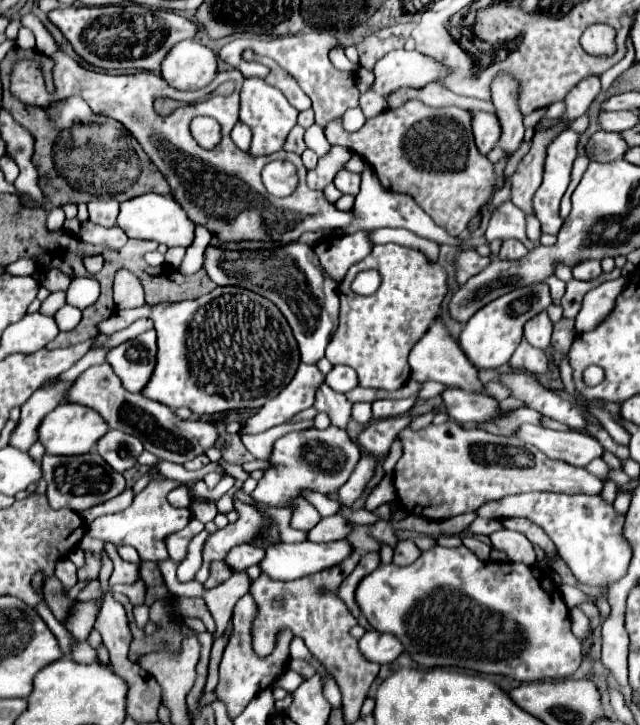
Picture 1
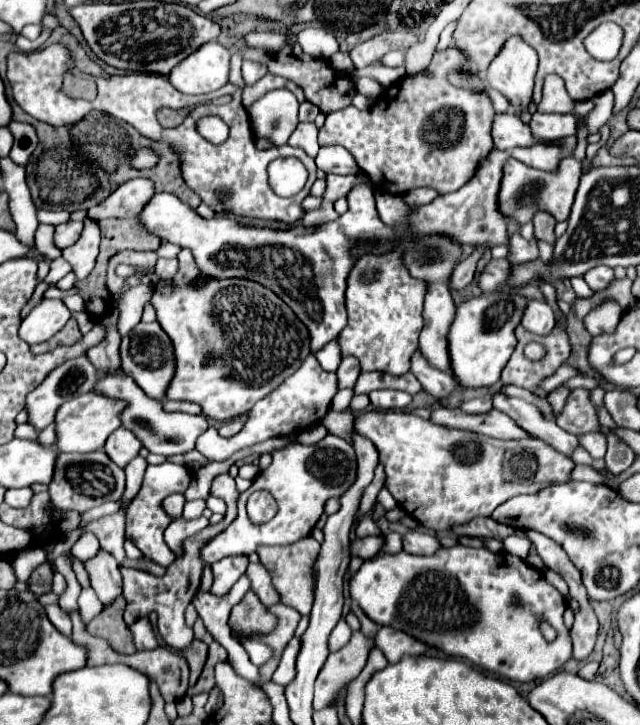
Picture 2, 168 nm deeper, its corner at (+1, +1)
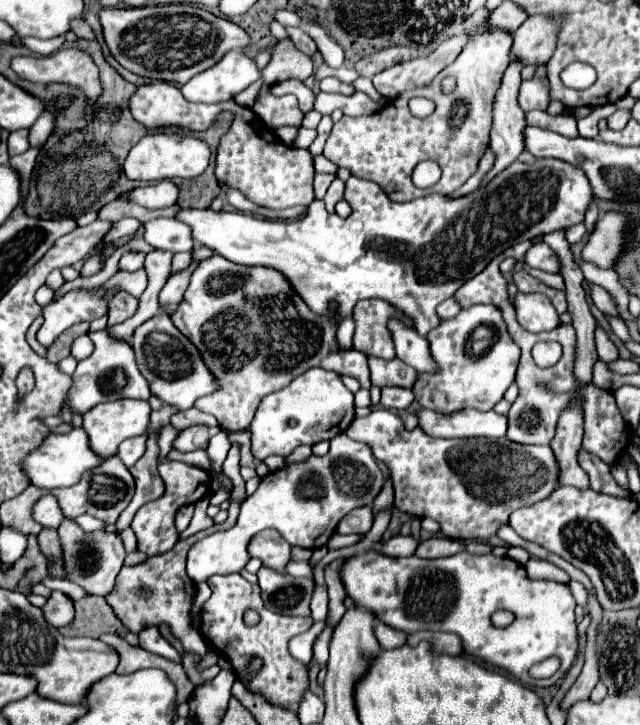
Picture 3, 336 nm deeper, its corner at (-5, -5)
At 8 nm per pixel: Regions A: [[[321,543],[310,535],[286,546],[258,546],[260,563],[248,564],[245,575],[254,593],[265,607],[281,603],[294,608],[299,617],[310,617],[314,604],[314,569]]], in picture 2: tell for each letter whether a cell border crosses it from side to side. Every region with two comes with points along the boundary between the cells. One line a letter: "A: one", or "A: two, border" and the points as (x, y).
A: two, border (260, 562), (267, 571), (279, 602)

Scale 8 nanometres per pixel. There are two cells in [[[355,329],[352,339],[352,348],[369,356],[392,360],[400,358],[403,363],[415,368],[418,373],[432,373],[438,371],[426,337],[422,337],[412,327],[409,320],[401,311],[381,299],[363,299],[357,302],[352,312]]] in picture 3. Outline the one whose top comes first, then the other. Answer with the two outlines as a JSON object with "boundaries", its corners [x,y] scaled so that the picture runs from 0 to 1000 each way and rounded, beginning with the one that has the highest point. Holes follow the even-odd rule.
{"boundaries":[[[[567,412],[558,417],[550,434],[555,446],[550,480],[556,480],[573,492],[617,495],[616,473],[609,455],[605,454],[605,443],[620,437],[634,450],[644,451],[644,441],[595,412]]],[[[613,437],[605,443],[616,473],[619,494],[648,508],[653,514],[675,514],[684,512],[666,465],[659,465],[647,451],[634,450],[628,441]]]]}

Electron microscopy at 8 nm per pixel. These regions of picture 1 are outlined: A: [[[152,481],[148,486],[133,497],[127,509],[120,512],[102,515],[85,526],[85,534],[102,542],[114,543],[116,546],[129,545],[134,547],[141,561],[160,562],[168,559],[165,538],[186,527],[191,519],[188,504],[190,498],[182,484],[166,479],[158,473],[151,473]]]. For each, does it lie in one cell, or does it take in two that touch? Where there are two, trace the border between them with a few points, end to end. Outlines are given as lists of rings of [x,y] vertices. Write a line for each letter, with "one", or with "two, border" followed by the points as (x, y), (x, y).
A: two, border (182, 485), (173, 488), (166, 495), (166, 499), (174, 506), (187, 508)

